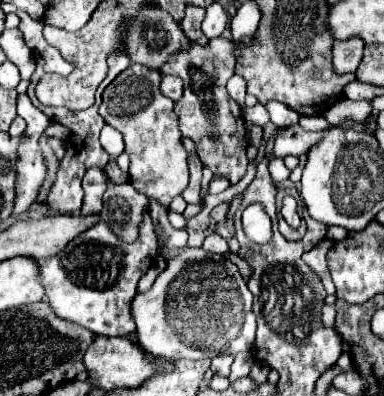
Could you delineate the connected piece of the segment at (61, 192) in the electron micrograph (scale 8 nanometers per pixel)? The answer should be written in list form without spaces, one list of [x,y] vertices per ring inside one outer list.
[[[95,95],[95,103],[88,108],[88,110],[82,110],[82,112],[70,112],[66,108],[50,108],[50,106],[38,106],[50,120],[54,122],[60,122],[62,126],[70,128],[72,132],[72,138],[66,142],[66,156],[62,158],[60,162],[60,168],[58,168],[58,178],[48,194],[48,206],[52,208],[52,214],[76,214],[82,206],[82,176],[86,174],[86,170],[90,166],[98,166],[98,168],[104,168],[110,160],[108,152],[100,146],[98,142],[98,134],[104,126],[104,120],[102,116],[98,114],[99,106],[102,102],[102,95]]]

